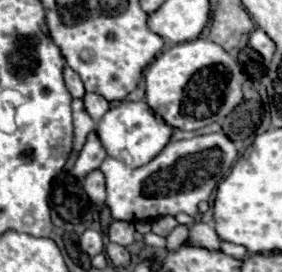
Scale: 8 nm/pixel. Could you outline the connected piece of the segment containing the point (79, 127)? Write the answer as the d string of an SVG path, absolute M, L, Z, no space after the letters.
M82 99L72 101L72 113L74 113L74 153L78 153L86 141L86 135L94 129L94 121L86 115Z

